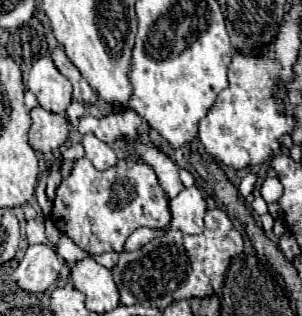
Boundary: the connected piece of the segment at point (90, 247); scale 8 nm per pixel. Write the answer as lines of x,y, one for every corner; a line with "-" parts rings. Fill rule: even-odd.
81,158
57,188
51,220
81,250
103,254
111,250
123,252
129,234
141,226
165,228
171,222
171,212
169,200
149,164
141,164
141,160
119,160
117,166
99,172
87,158

